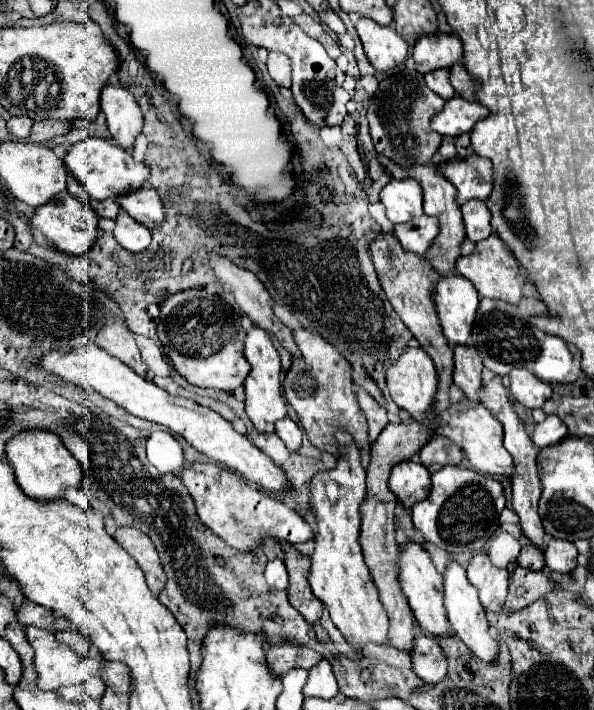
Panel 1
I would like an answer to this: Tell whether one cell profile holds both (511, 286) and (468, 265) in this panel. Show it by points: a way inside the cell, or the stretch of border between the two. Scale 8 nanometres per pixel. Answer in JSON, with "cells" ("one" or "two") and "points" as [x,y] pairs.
{"cells":"one","points":[[482,278]]}

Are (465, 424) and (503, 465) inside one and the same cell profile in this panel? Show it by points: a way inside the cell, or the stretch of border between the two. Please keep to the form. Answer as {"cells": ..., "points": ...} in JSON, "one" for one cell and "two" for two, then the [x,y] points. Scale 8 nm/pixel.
{"cells":"one","points":[[485,440]]}

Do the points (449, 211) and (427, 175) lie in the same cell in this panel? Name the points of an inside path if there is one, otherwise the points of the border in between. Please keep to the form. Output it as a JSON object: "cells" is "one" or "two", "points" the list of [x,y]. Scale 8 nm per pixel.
{"cells":"one","points":[[447,187]]}

